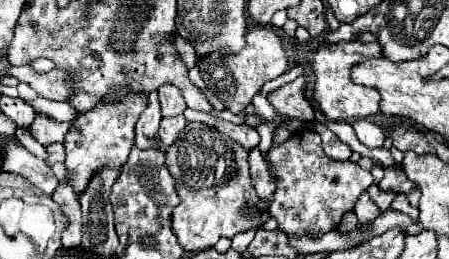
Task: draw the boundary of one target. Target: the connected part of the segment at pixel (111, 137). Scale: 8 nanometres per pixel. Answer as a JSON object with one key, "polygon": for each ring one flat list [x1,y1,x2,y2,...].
{"polygon":[[129,91,121,101,117,103,101,103,95,109,79,115,67,135,65,135,65,167,67,175,65,181,75,189,75,195,85,193,91,177,95,173,101,173,103,169,119,169,135,143,135,121,139,113,145,109,147,97,141,91]]}

